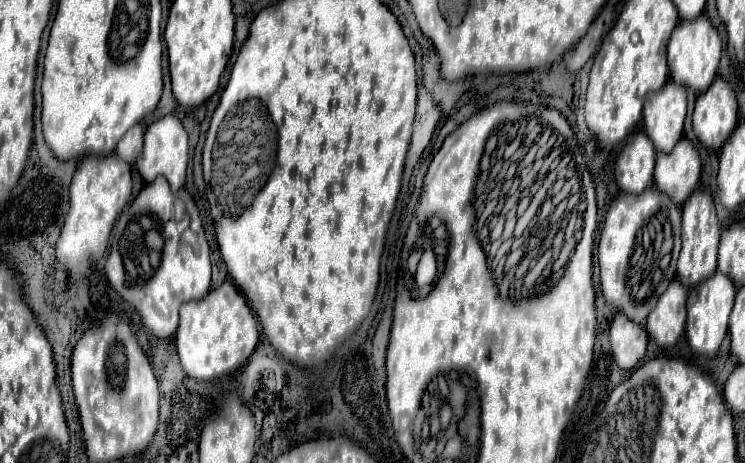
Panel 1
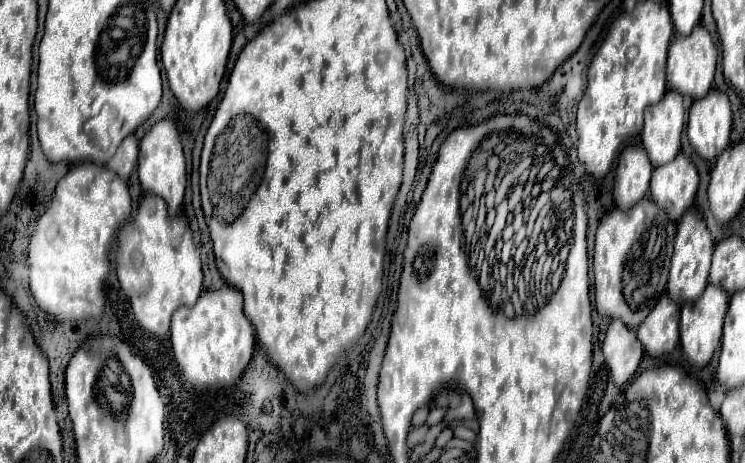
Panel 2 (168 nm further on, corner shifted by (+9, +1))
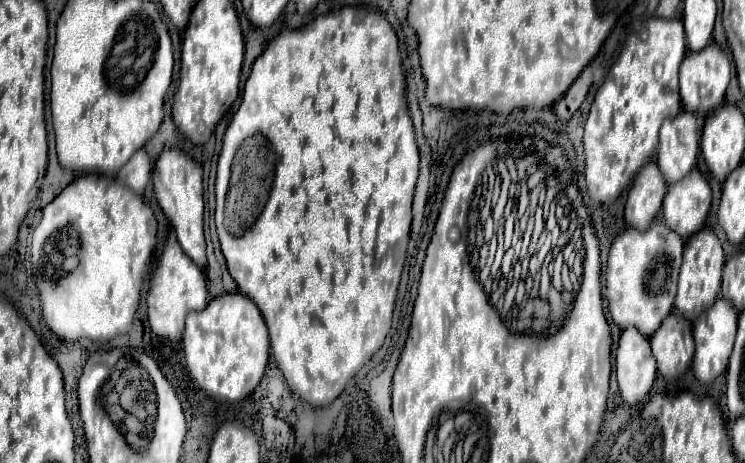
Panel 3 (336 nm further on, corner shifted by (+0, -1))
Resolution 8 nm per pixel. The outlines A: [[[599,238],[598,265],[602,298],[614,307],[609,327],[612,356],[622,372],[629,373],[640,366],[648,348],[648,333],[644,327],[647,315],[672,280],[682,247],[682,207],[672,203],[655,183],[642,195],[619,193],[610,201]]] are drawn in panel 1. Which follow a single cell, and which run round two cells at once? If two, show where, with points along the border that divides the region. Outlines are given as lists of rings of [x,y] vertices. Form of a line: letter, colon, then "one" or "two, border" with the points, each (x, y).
A: two, border (615, 312), (619, 310), (643, 325)

